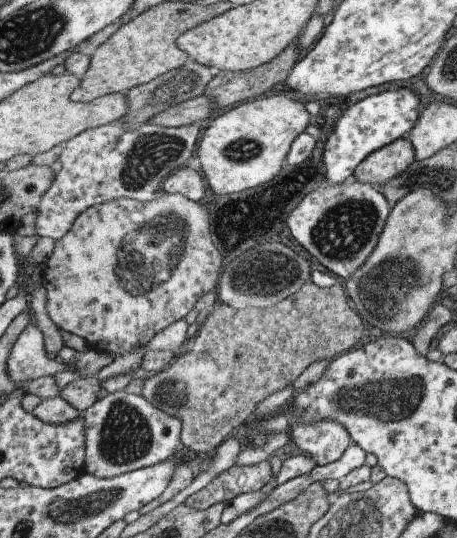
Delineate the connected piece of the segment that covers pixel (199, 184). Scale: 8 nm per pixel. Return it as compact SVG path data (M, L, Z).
M183 166L166 177L161 189L171 194L181 194L191 201L203 201L207 187L201 173L188 166Z

